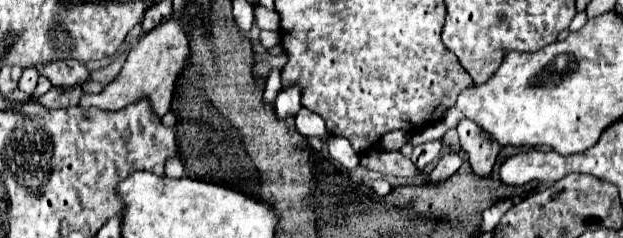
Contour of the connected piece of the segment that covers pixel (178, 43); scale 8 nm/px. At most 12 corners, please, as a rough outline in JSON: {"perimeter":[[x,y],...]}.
{"perimeter":[[165,20],[129,52],[119,76],[81,106],[125,108],[149,96],[163,116],[187,68],[189,38]]}

